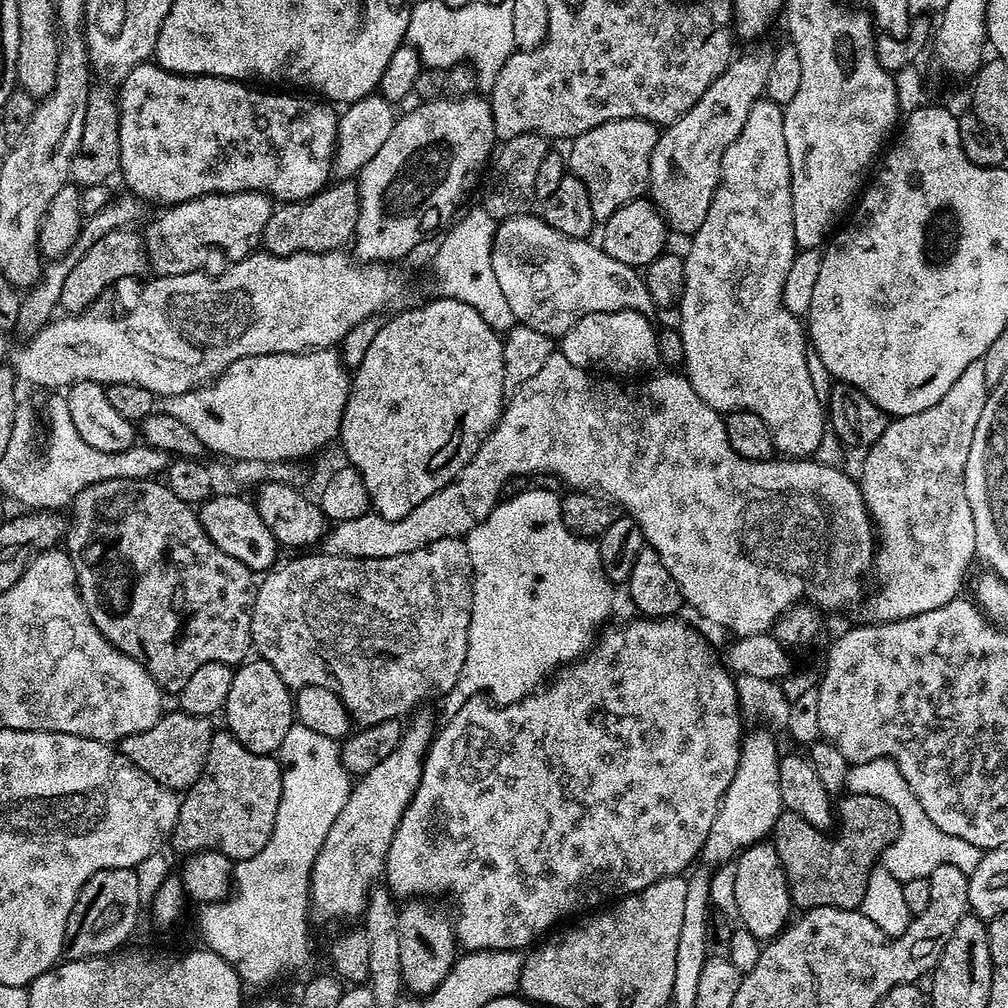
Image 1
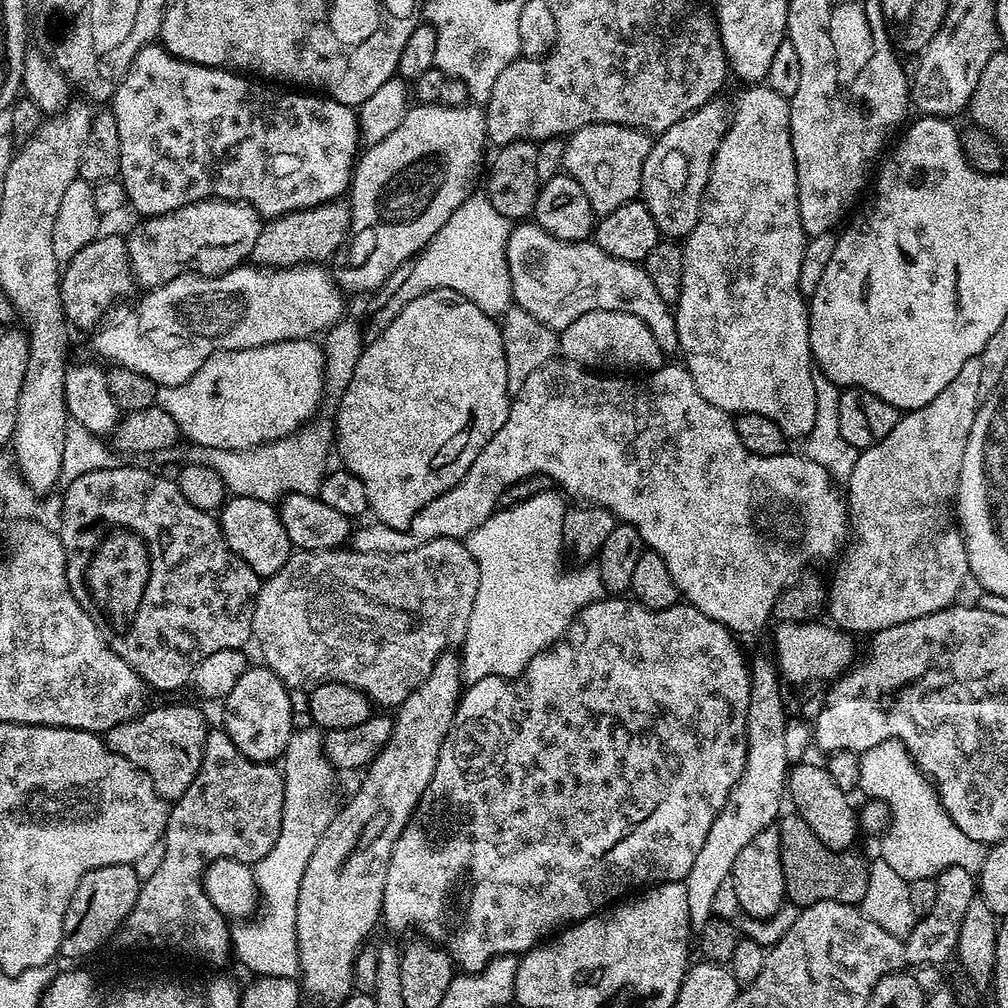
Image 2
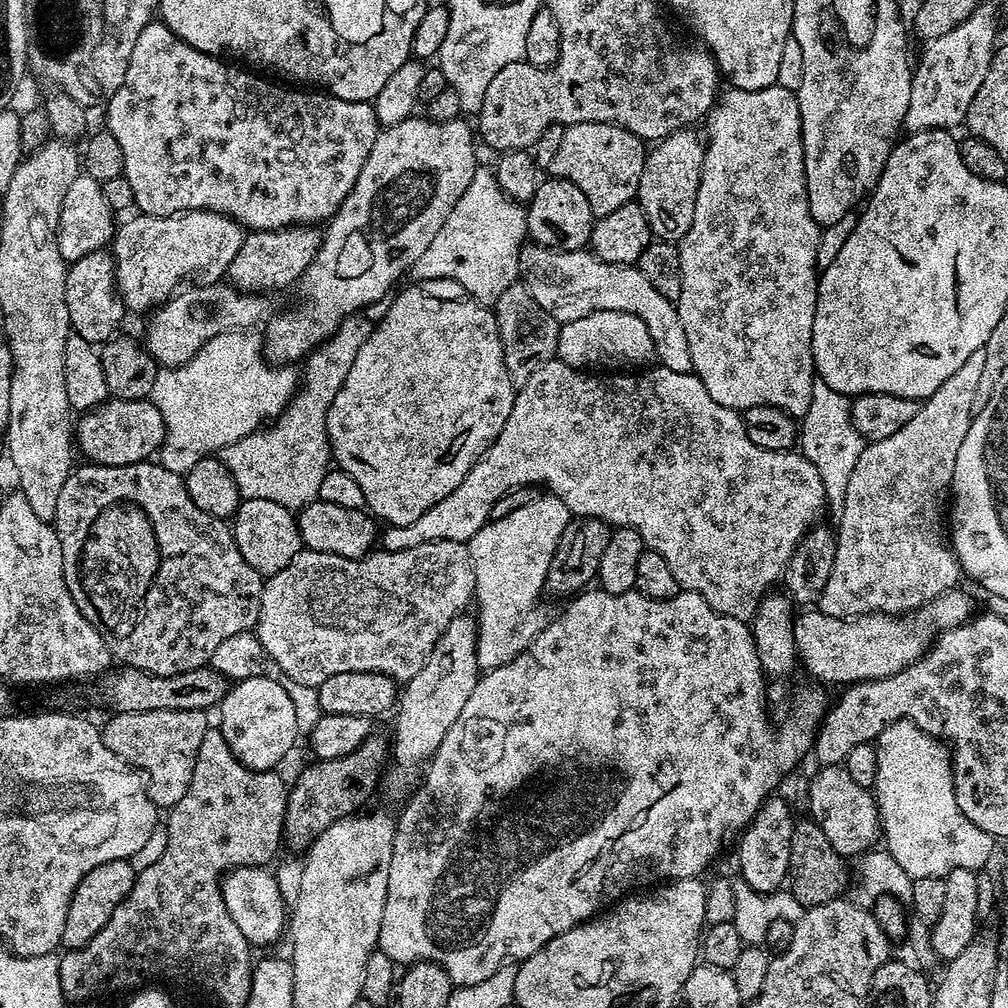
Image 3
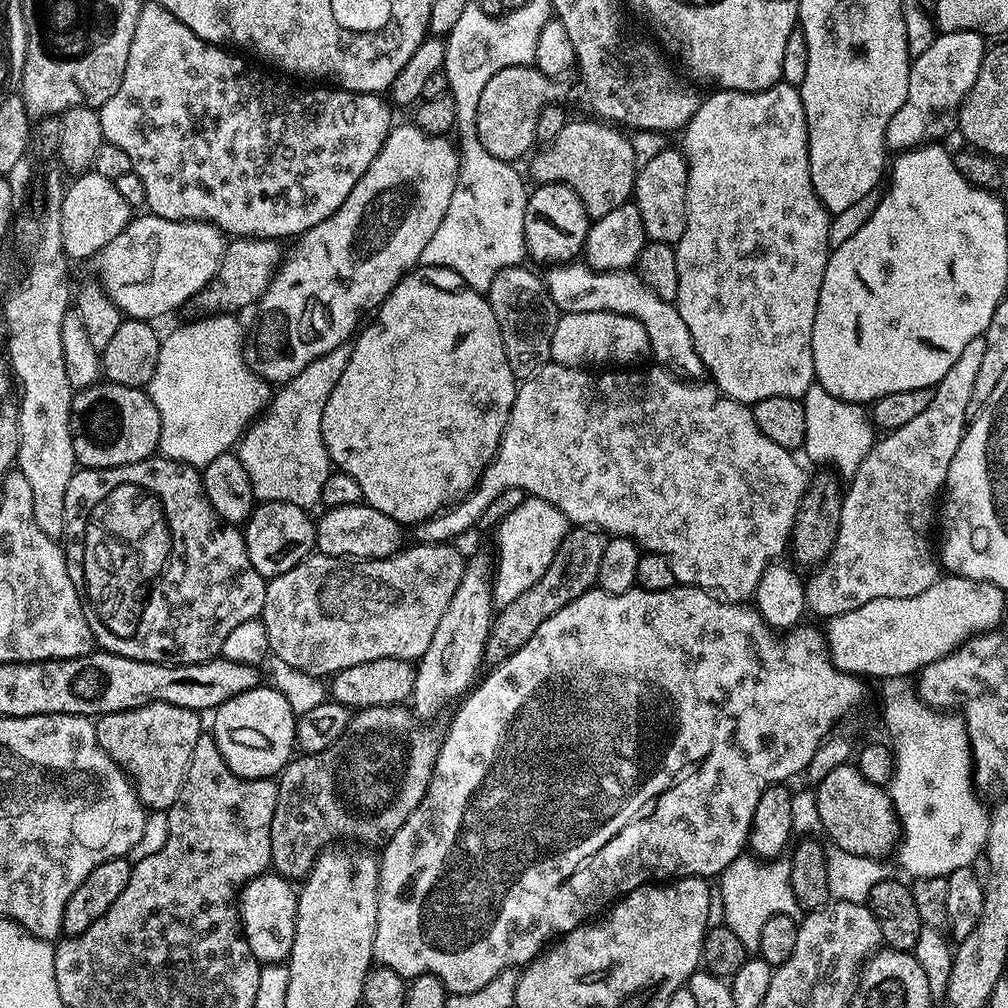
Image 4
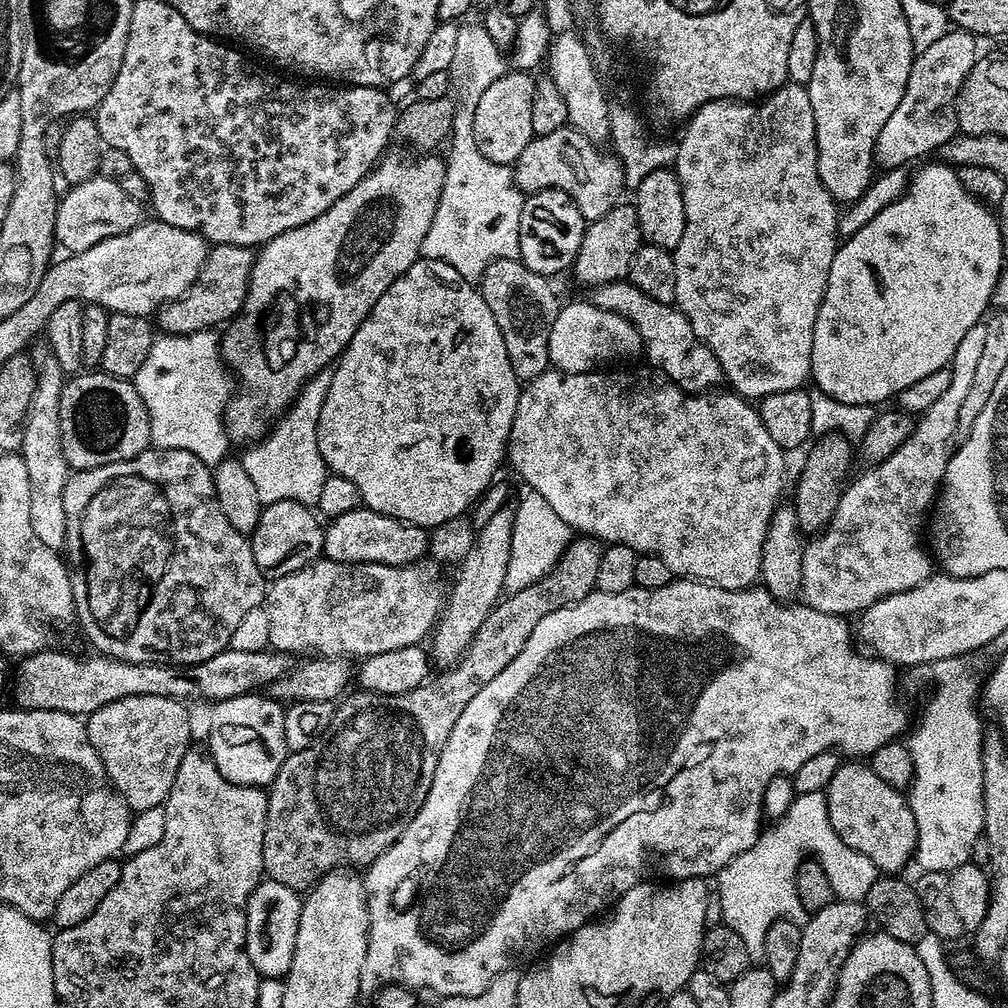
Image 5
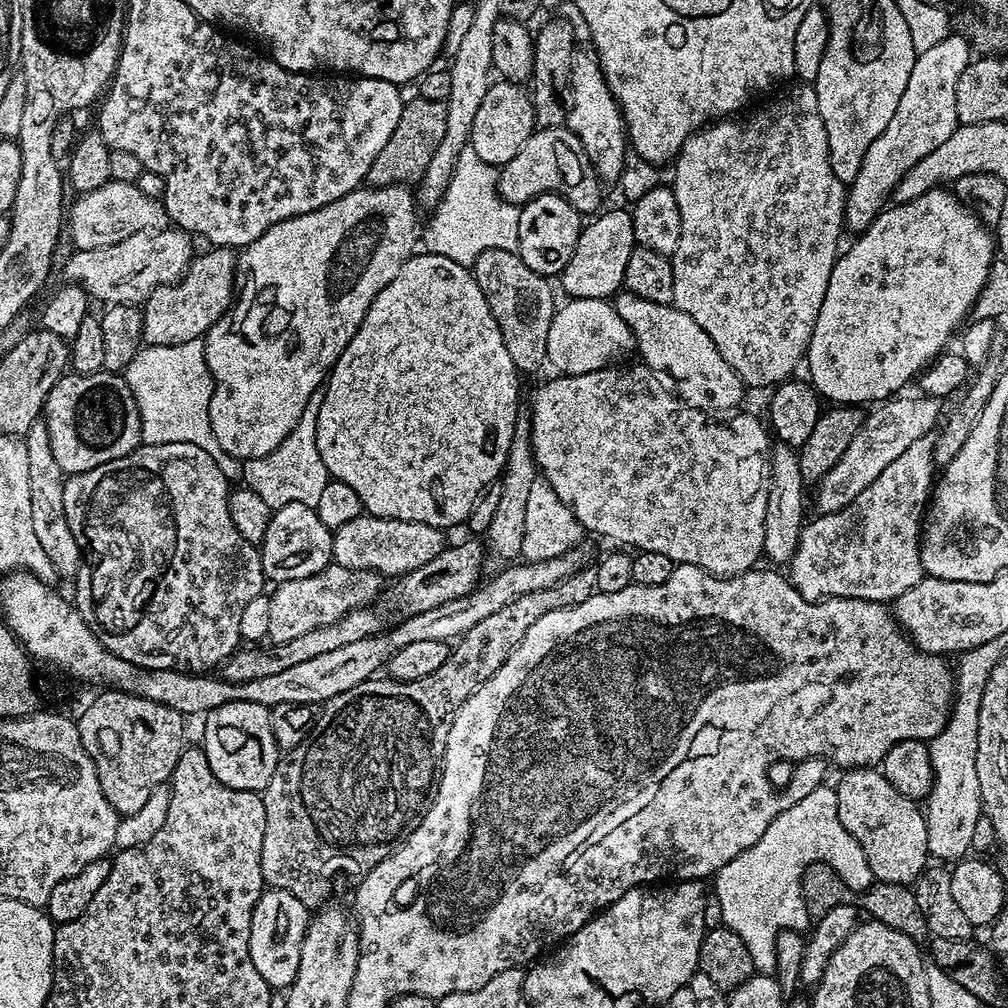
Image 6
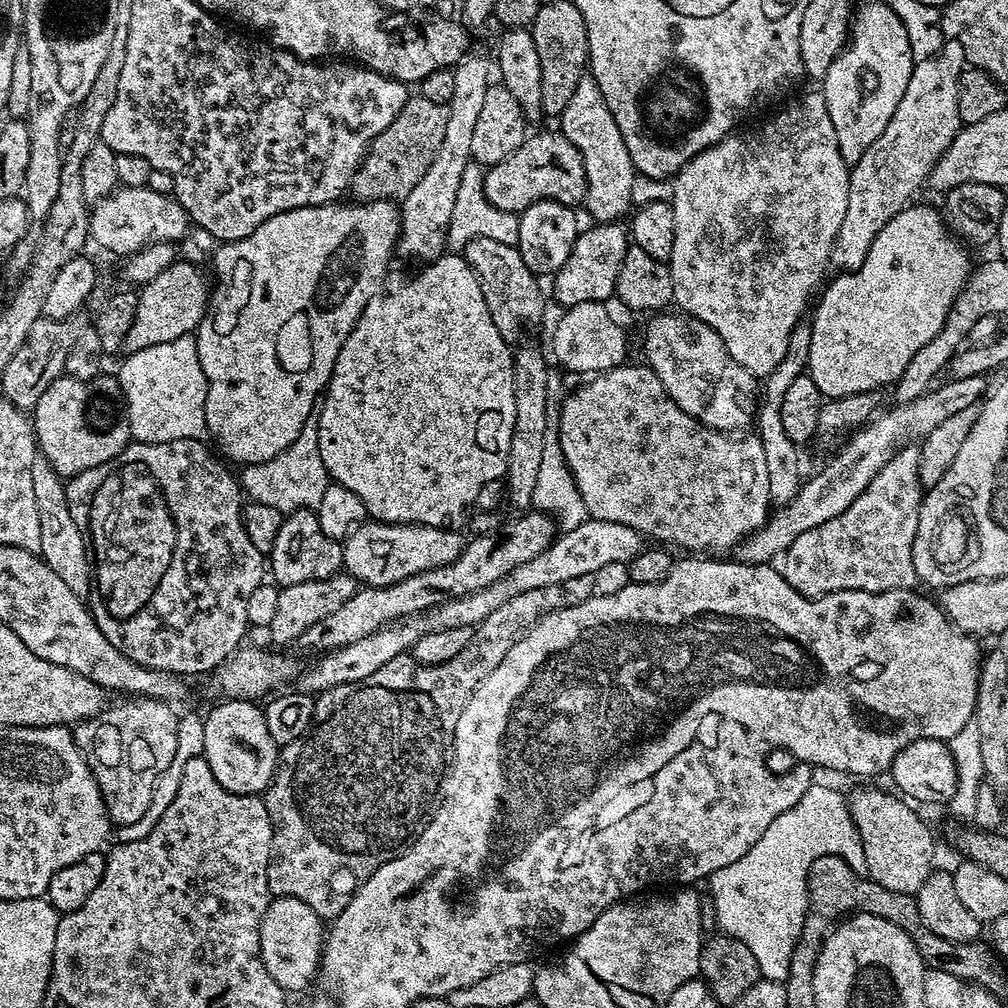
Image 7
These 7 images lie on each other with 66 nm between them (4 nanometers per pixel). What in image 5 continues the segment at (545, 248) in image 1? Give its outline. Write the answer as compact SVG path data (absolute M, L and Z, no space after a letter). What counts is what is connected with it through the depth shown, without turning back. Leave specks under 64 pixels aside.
M627 279L595 285L591 292L591 304L617 312L636 327L644 343L643 355L645 357L648 355L648 360L652 363L649 365L655 371L667 376L683 392L700 394L705 391L704 356L706 357L706 349L699 342L692 342L688 348L688 340L693 339L692 325L680 313L679 308L662 302L654 302L650 294L642 294L642 290L638 290L638 286L629 284Z

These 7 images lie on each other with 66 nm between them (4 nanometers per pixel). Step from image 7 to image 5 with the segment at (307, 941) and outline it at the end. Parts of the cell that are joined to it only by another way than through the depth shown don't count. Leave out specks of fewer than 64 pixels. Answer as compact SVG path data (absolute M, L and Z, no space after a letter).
M265 879L250 896L246 914L246 954L261 977L287 976L294 962L294 942L298 942L301 903L301 893L290 886L282 886L277 880Z

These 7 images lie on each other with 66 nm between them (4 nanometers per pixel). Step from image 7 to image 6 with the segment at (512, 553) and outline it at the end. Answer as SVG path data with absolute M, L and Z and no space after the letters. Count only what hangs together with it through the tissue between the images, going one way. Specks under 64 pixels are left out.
M469 538L461 544L445 546L442 554L426 566L418 566L418 570L410 570L399 577L397 588L393 594L381 593L379 598L367 608L355 608L341 620L320 626L318 630L310 630L310 634L301 634L299 638L290 638L290 642L264 646L244 646L232 653L222 665L223 679L232 684L242 684L266 678L270 674L279 674L290 666L298 666L309 658L318 658L318 654L330 654L330 650L339 650L341 646L350 646L350 642L365 640L378 636L386 626L395 625L401 620L408 620L414 614L422 614L426 610L434 610L434 606L442 606L446 602L454 602L458 598L468 596L481 583L480 563L486 560L486 552L481 541Z

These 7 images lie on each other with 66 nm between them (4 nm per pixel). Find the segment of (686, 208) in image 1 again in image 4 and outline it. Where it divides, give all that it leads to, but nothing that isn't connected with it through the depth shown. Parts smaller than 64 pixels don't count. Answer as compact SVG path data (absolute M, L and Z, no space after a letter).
M679 147L664 148L639 165L636 173L634 202L642 214L644 235L649 241L675 245L686 230L686 194L688 190L688 163Z

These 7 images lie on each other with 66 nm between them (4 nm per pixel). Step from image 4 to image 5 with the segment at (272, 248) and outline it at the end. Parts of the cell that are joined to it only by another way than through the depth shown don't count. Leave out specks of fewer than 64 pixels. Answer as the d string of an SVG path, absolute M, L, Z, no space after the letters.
M229 244L211 245L206 262L200 271L200 277L180 295L178 300L171 300L159 309L159 331L170 336L185 336L195 332L216 330L227 325L238 315L240 307L244 305L253 259L254 252L251 248Z

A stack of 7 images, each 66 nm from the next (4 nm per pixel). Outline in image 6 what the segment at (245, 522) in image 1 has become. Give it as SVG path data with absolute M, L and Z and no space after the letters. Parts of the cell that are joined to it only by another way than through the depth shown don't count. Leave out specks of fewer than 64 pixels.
M290 502L275 509L270 526L266 526L266 538L258 545L265 581L273 585L294 582L294 578L310 578L310 574L328 567L333 563L332 534L333 529L324 525L315 508L302 502Z

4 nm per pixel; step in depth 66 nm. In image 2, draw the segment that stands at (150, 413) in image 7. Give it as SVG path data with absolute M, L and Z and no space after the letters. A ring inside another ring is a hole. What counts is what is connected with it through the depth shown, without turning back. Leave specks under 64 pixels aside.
M309 338L307 340L284 340L281 344L267 344L266 346L258 346L257 348L243 348L242 350L234 350L233 352L215 352L210 359L203 364L194 375L192 375L189 380L182 382L178 386L173 388L160 388L158 392L158 404L159 407L166 410L166 414L170 414L170 418L174 418L174 422L178 422L180 427L181 437L185 441L201 444L202 446L210 446L211 448L217 448L218 450L246 450L247 448L256 448L259 444L269 444L271 440L281 440L284 436L290 435L290 433L296 431L297 428L309 423L317 415L320 400L325 399L324 395L324 350L323 347L315 339ZM236 424L240 424L240 440L236 440Z

